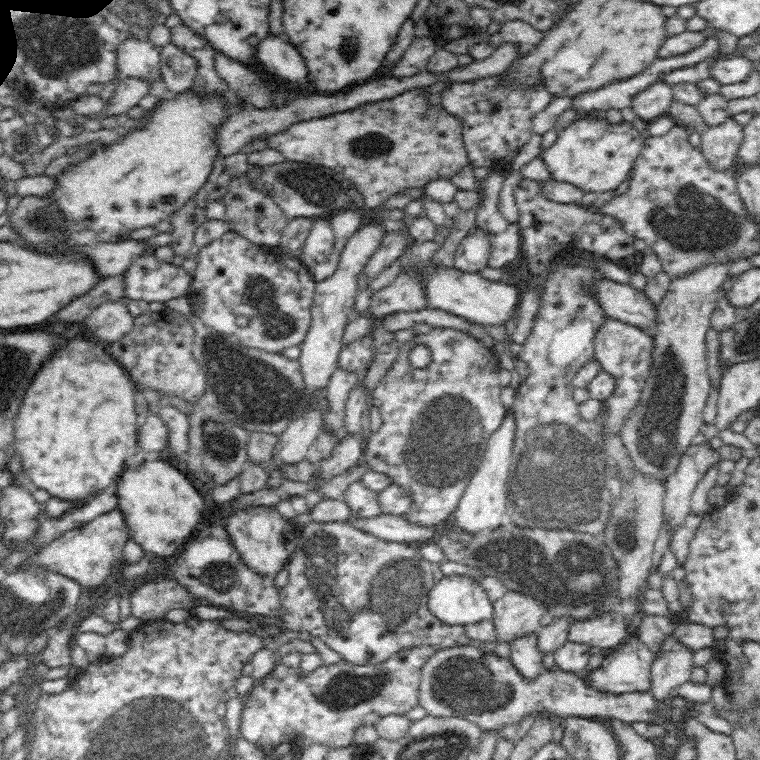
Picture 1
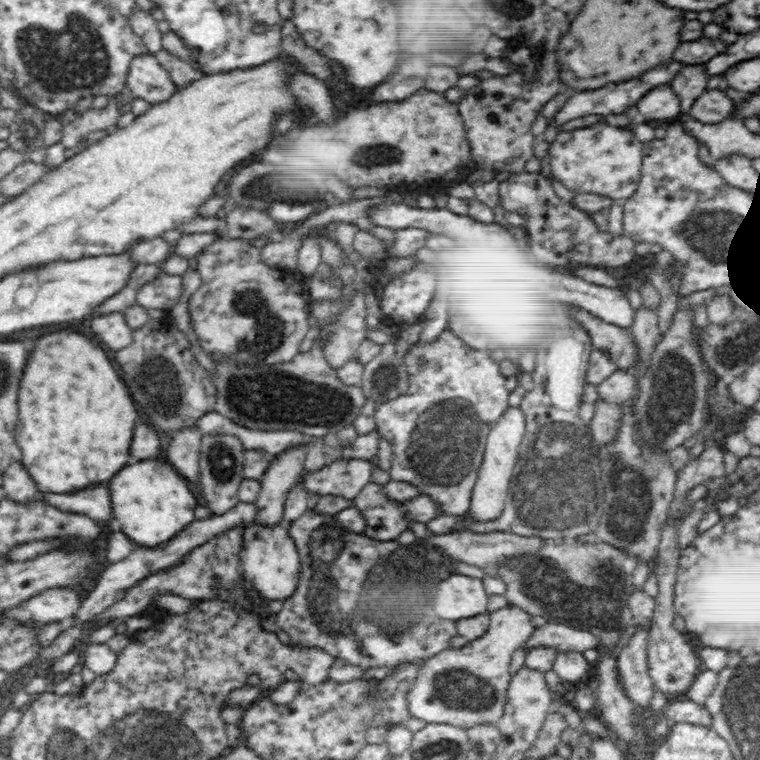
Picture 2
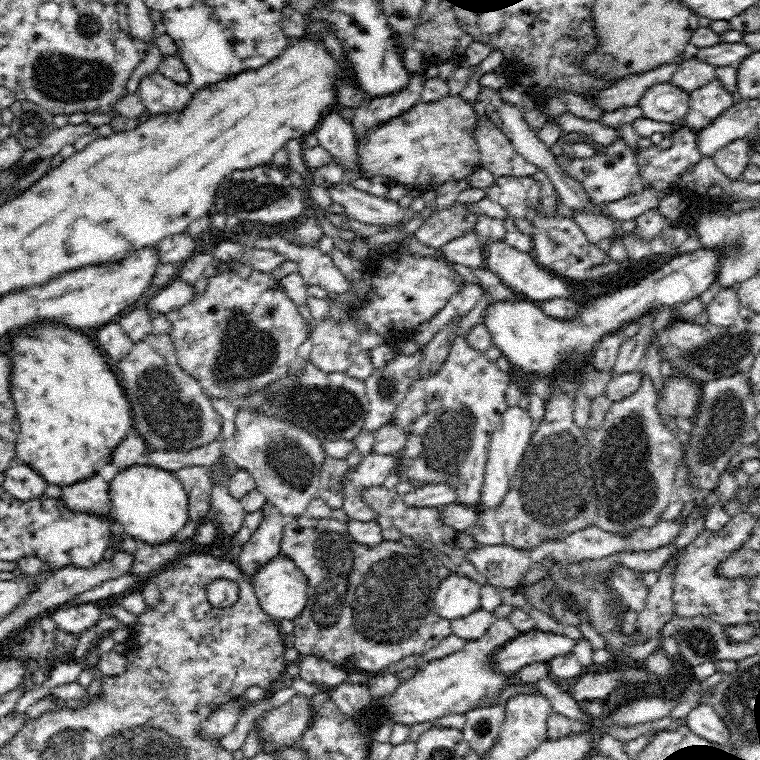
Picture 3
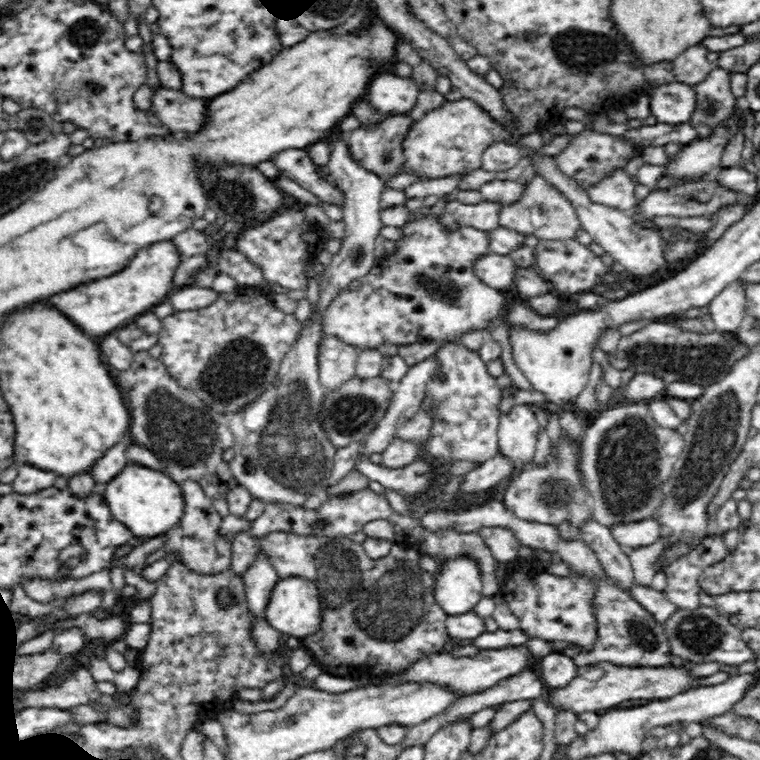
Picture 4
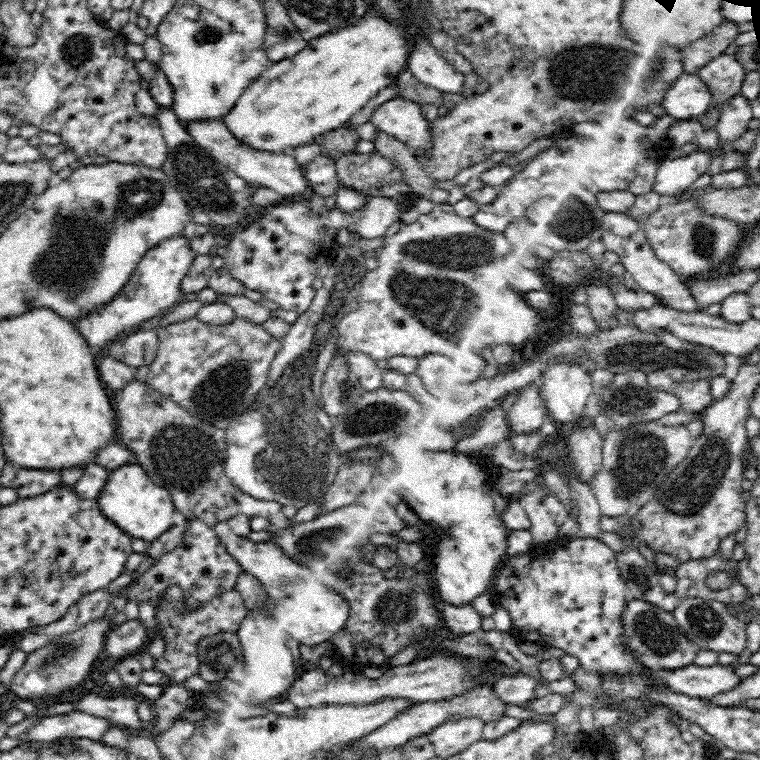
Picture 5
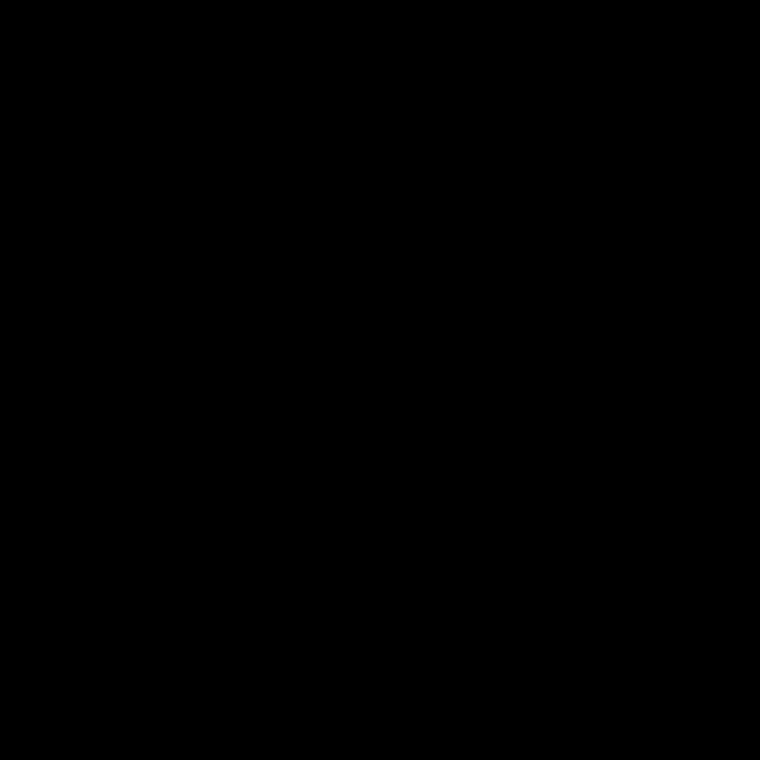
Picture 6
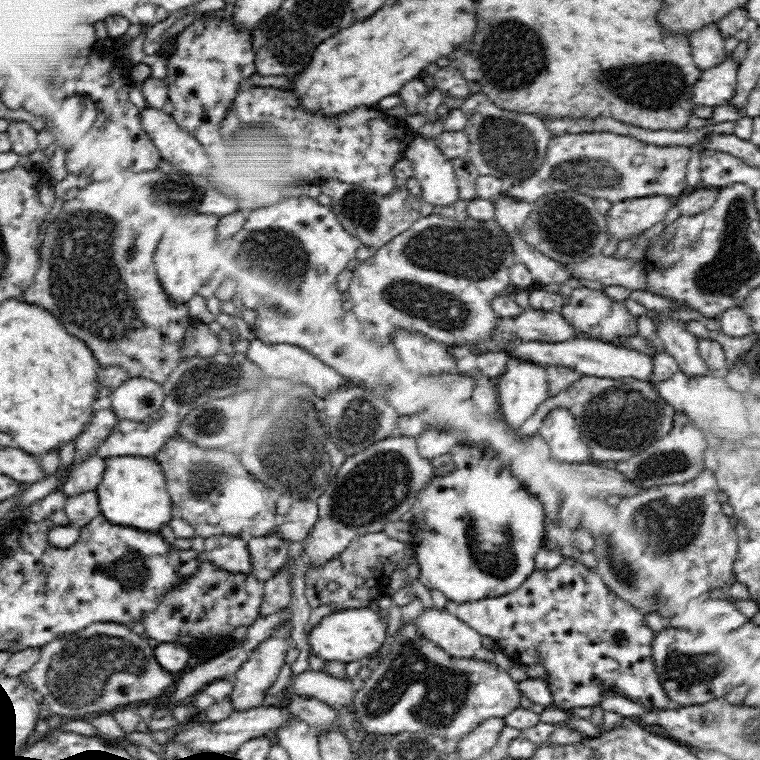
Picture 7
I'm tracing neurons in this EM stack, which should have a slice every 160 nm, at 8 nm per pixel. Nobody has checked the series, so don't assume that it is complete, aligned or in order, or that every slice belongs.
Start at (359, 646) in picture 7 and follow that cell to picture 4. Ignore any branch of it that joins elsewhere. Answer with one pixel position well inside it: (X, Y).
(295, 608)

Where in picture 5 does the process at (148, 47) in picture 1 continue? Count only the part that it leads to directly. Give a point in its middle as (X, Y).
(281, 173)

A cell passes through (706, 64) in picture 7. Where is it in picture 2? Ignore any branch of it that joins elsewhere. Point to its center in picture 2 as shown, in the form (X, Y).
(713, 107)

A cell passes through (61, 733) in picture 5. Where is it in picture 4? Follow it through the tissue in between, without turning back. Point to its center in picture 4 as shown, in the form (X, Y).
(33, 721)

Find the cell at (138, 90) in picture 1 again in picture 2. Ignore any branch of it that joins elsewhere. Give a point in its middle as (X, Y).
(93, 120)

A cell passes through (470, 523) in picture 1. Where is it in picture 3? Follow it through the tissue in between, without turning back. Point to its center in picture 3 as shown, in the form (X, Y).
(510, 440)

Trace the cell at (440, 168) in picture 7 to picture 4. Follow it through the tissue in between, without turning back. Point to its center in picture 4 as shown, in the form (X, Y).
(389, 93)

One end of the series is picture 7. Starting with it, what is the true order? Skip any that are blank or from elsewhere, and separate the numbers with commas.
7, 5, 4, 3, 2, 1

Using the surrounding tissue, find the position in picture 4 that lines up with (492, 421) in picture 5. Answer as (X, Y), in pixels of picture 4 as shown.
(488, 427)

